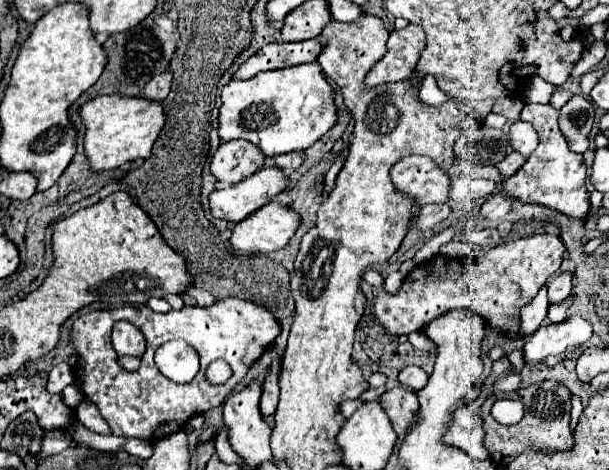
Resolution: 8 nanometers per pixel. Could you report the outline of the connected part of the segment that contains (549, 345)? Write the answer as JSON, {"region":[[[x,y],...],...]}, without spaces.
{"region":[[[568,317],[562,323],[542,325],[532,337],[526,339],[524,363],[528,369],[538,369],[544,357],[564,353],[568,347],[586,347],[592,337],[592,323],[584,317]]]}

